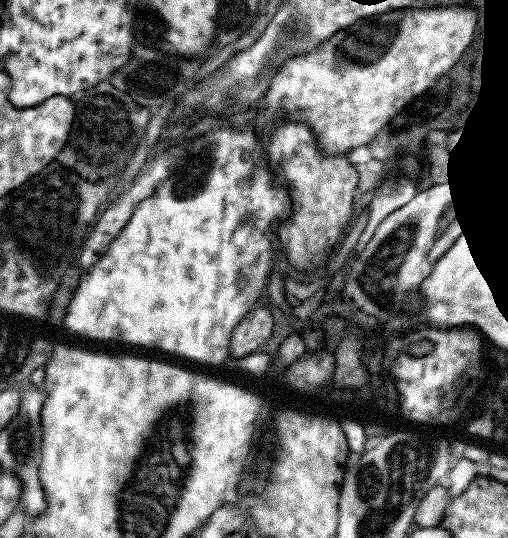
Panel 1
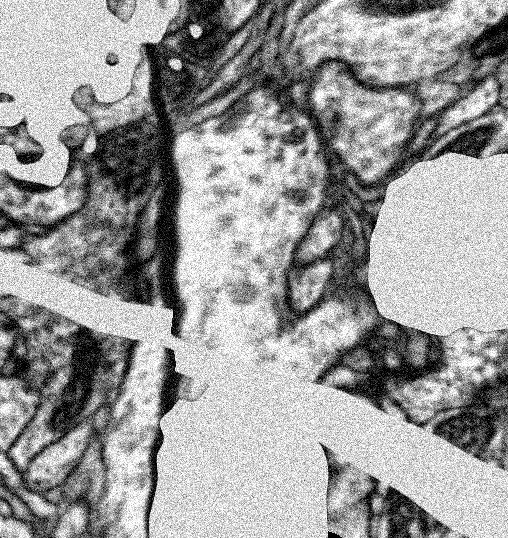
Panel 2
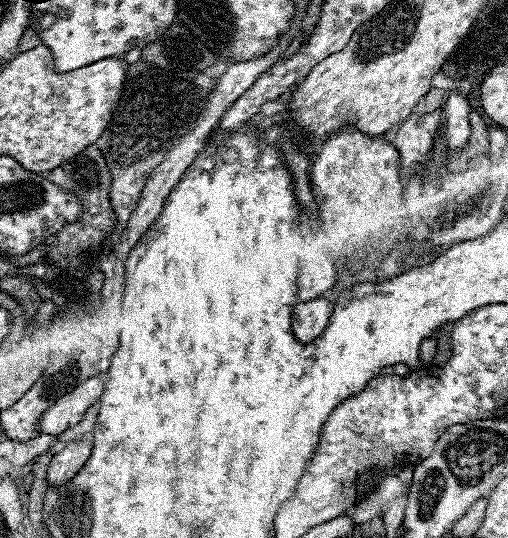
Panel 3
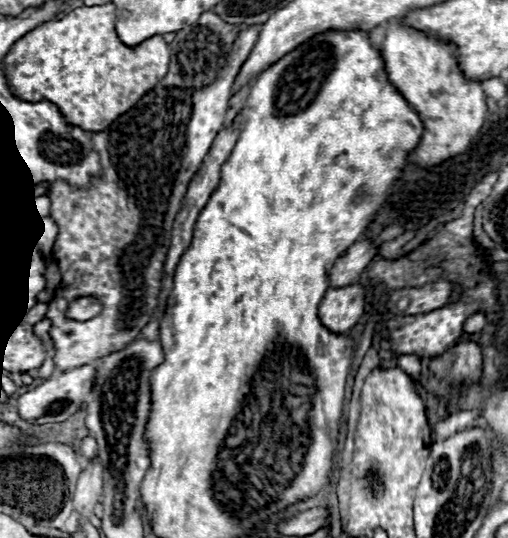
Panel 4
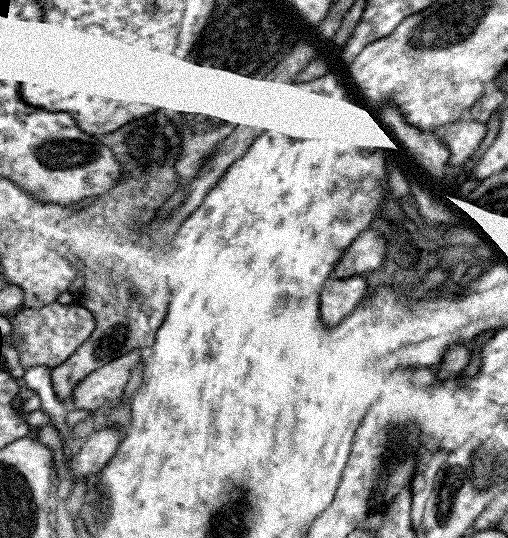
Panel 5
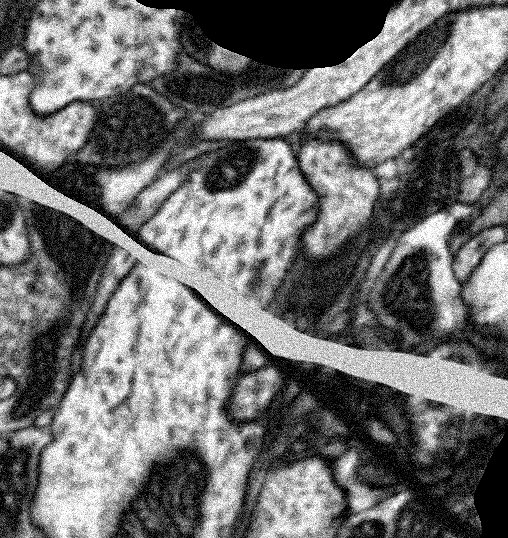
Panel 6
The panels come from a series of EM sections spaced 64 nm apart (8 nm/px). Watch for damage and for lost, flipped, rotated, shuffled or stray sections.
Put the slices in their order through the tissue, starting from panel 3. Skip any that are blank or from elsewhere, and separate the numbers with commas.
3, 5, 2, 1, 6, 4

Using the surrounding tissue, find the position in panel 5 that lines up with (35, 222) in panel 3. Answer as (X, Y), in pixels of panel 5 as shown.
(84, 180)

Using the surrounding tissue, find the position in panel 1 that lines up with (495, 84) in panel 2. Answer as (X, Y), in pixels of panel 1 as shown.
(419, 160)

